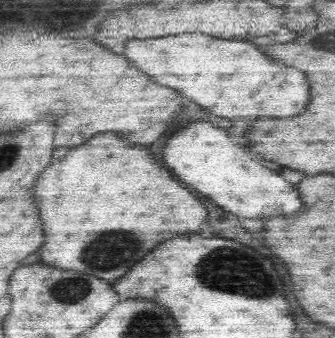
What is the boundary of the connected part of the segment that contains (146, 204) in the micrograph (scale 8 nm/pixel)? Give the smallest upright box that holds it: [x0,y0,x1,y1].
[30,133,206,284]

